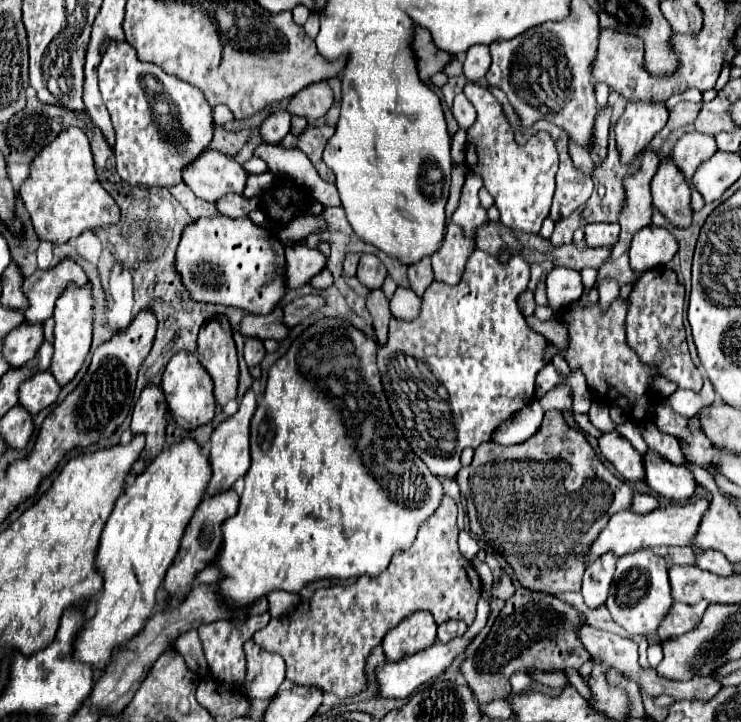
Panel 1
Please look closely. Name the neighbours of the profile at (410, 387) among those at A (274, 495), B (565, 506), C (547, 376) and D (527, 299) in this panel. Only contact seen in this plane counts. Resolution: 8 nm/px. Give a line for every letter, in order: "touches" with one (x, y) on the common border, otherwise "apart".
A: touches (395, 420)
B: touches (482, 443)
C: touches (535, 380)
D: touches (517, 304)

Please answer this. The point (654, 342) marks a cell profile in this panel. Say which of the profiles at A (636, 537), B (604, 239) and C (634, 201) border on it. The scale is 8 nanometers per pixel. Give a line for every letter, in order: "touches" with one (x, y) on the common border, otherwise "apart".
A: apart
B: apart
C: apart

